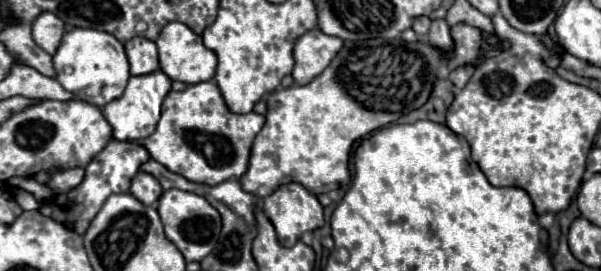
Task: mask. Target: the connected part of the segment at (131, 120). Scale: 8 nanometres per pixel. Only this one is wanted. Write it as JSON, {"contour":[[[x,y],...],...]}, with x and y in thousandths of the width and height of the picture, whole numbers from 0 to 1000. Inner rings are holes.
{"contour":[[[268,258],[238,273],[238,280],[218,280],[205,354],[175,384],[171,399],[171,428],[188,472],[188,509],[191,517],[231,517],[231,509],[251,502],[265,443],[268,376],[281,339],[285,339],[285,288]]]}

